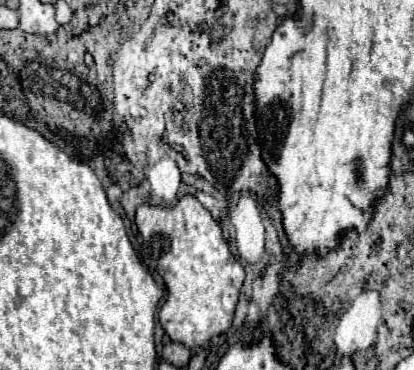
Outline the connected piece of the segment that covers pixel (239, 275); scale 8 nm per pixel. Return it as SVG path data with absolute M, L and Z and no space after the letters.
M184 195L174 207L140 205L136 209L136 227L142 235L140 259L144 267L156 271L168 289L168 299L158 313L160 325L166 331L166 335L174 343L182 343L188 349L194 349L208 343L214 335L226 333L232 325L234 309L244 283L244 267L236 261L228 243L224 241L220 223L212 219L212 215L200 205L200 201L194 195Z

